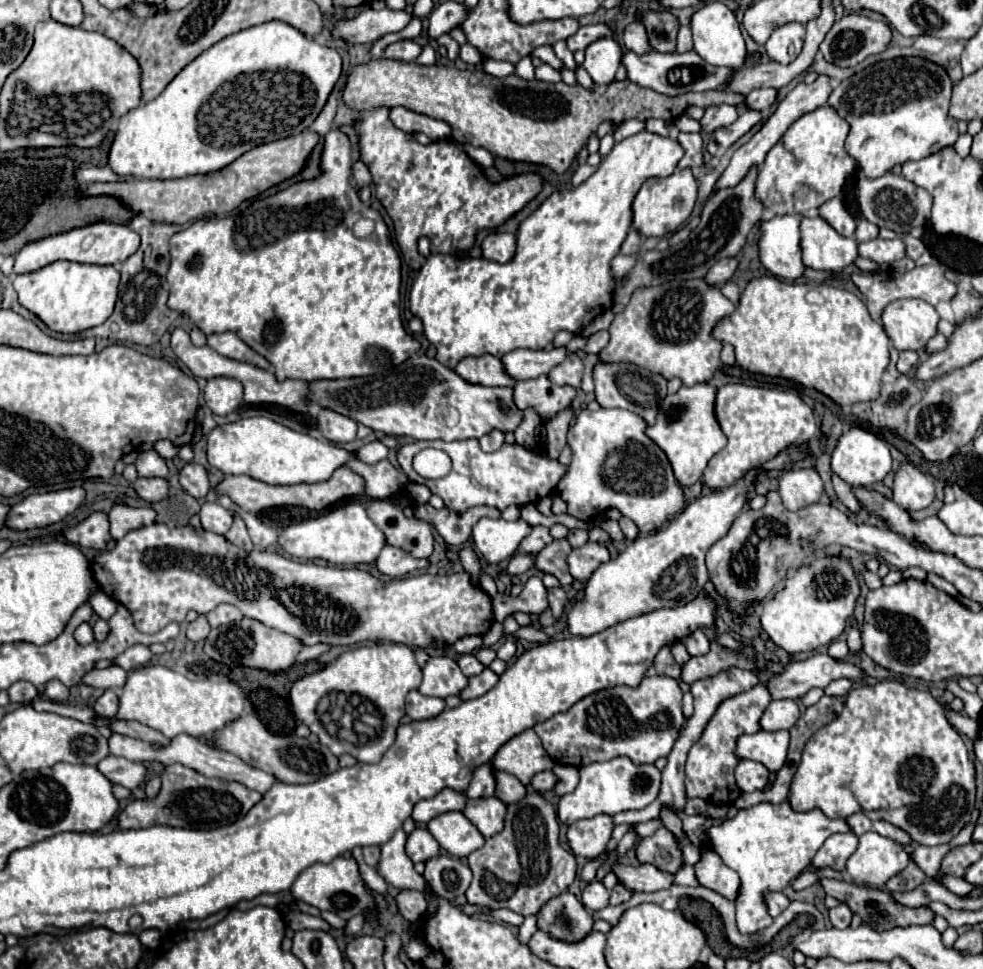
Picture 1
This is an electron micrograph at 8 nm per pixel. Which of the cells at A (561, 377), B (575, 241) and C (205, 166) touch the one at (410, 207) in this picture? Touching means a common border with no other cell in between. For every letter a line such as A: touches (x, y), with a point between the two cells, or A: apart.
A: apart
B: touches (444, 253)
C: apart

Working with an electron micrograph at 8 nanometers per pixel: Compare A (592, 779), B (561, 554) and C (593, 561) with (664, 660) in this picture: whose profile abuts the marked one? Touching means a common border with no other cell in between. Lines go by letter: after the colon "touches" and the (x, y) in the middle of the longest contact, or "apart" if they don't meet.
A: apart
B: apart
C: apart

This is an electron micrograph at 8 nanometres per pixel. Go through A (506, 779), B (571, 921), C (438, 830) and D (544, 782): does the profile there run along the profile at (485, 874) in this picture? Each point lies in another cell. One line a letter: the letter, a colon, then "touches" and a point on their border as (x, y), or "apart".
A: touches (519, 799)
B: touches (550, 899)
C: touches (475, 849)
D: touches (534, 789)

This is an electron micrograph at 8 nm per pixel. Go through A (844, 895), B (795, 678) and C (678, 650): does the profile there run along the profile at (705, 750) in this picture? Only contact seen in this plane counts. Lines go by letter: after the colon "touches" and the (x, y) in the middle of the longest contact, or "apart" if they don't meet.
A: apart
B: touches (769, 691)
C: apart

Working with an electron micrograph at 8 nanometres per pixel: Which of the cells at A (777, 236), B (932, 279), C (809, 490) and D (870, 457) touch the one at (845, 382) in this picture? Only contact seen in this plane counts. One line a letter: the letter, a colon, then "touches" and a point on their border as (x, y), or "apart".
A: touches (786, 279)
B: touches (865, 303)
C: apart
D: apart

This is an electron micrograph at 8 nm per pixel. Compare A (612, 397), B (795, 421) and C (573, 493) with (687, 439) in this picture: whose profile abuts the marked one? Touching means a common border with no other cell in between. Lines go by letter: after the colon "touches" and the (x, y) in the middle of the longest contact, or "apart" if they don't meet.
A: touches (657, 411)
B: touches (722, 433)
C: touches (665, 454)

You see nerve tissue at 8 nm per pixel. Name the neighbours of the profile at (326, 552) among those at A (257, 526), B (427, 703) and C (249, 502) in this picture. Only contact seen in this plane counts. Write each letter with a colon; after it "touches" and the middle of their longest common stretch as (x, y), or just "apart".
A: touches (277, 537)
B: apart
C: touches (350, 499)

